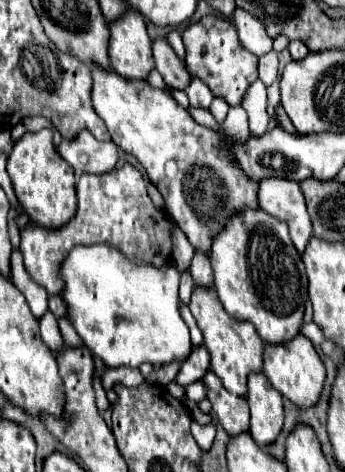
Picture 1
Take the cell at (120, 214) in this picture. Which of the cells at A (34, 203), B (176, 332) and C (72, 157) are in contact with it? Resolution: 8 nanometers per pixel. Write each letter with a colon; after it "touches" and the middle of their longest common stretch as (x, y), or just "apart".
A: touches (70, 221)
B: touches (112, 246)
C: touches (98, 173)

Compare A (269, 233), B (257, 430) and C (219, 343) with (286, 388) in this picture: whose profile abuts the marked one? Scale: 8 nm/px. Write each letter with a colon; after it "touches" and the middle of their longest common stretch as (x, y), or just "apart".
A: touches (283, 342)
B: touches (272, 385)
C: touches (262, 357)

